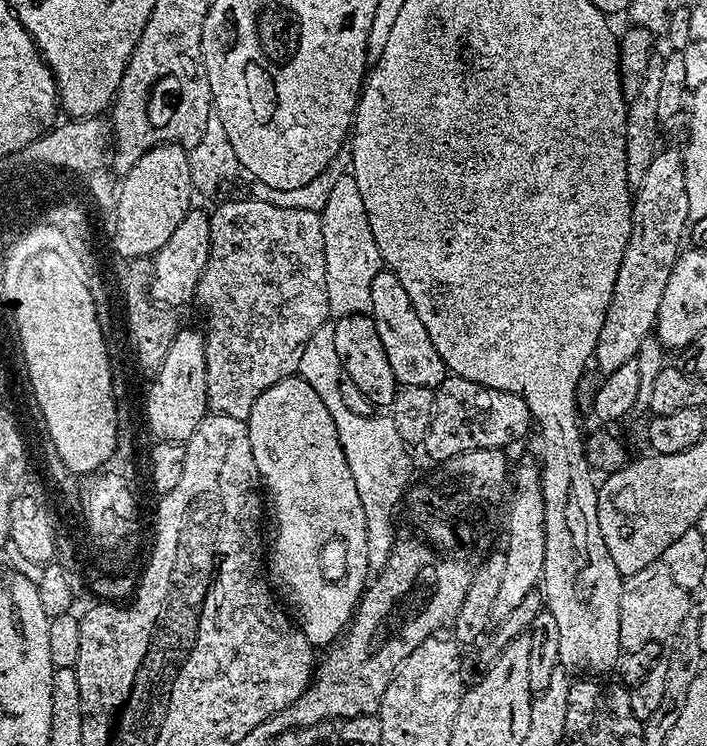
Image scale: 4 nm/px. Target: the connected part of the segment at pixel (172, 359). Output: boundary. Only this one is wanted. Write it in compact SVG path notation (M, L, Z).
M181 327L176 333L174 342L170 342L170 350L166 350L166 358L162 358L162 366L151 377L152 385L148 388L148 401L142 410L142 420L148 423L150 431L156 435L157 441L169 440L175 444L184 444L198 430L209 411L208 395L206 394L206 368L204 362L204 337L199 331Z

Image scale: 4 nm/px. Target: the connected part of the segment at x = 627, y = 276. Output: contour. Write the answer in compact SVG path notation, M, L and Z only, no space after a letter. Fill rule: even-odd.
M661 147L656 153L654 162L650 162L650 167L646 169L646 178L642 178L642 186L634 192L630 242L626 242L626 254L622 254L622 266L618 266L614 294L610 298L610 306L606 310L606 322L602 322L602 334L598 334L594 353L594 368L596 364L600 374L613 372L618 370L618 366L626 366L626 362L635 360L638 346L642 346L642 342L655 329L658 306L662 306L662 290L666 290L666 278L670 278L670 270L682 251L680 239L683 236L685 239L688 223L684 153L679 147Z

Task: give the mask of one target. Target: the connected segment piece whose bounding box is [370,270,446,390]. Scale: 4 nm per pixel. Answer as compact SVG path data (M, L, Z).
M382 270L374 274L374 282L370 286L370 315L378 330L378 339L382 342L382 350L386 350L386 358L390 362L390 370L394 370L394 378L400 386L426 386L435 390L444 381L446 369L438 350L434 350L434 342L430 342L430 334L426 334L426 326L422 326L422 318L414 310L410 302L410 294L402 287L402 282L393 272Z

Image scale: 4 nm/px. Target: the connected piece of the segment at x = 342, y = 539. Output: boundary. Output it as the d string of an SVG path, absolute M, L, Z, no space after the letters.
M295 375L270 386L270 390L266 390L254 402L247 422L256 470L263 487L266 489L267 499L268 496L272 499L272 516L276 519L276 553L273 556L271 553L270 556L271 575L274 580L274 575L276 575L276 580L284 587L289 602L297 608L294 616L304 637L313 646L331 645L347 629L352 614L356 611L356 606L360 602L360 597L364 594L366 581L369 579L368 563L366 562L366 514L362 514L362 501L358 499L358 486L354 486L354 474L350 474L350 466L346 466L346 454L342 454L342 442L338 442L338 430L334 430L334 418L330 418L330 410L326 410L322 398L318 398L318 394L314 394L314 390L305 380L300 379L299 375Z

